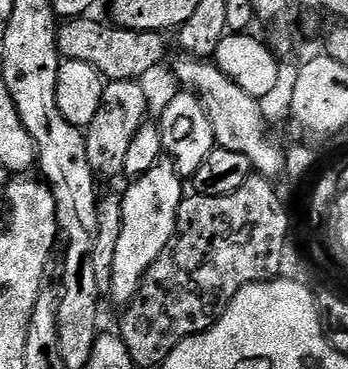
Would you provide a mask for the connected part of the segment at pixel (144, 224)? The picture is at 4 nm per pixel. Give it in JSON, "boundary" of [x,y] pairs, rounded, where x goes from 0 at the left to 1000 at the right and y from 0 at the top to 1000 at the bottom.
{"boundary":[[[477,428],[417,461],[417,472],[385,480],[368,499],[376,501],[348,520],[348,645],[328,680],[322,780],[313,794],[313,813],[342,824],[339,829],[374,824],[428,721],[451,710],[474,667],[486,667],[486,656],[503,642],[509,580],[532,537],[529,480],[509,472],[509,450],[497,450],[497,439]]]}

